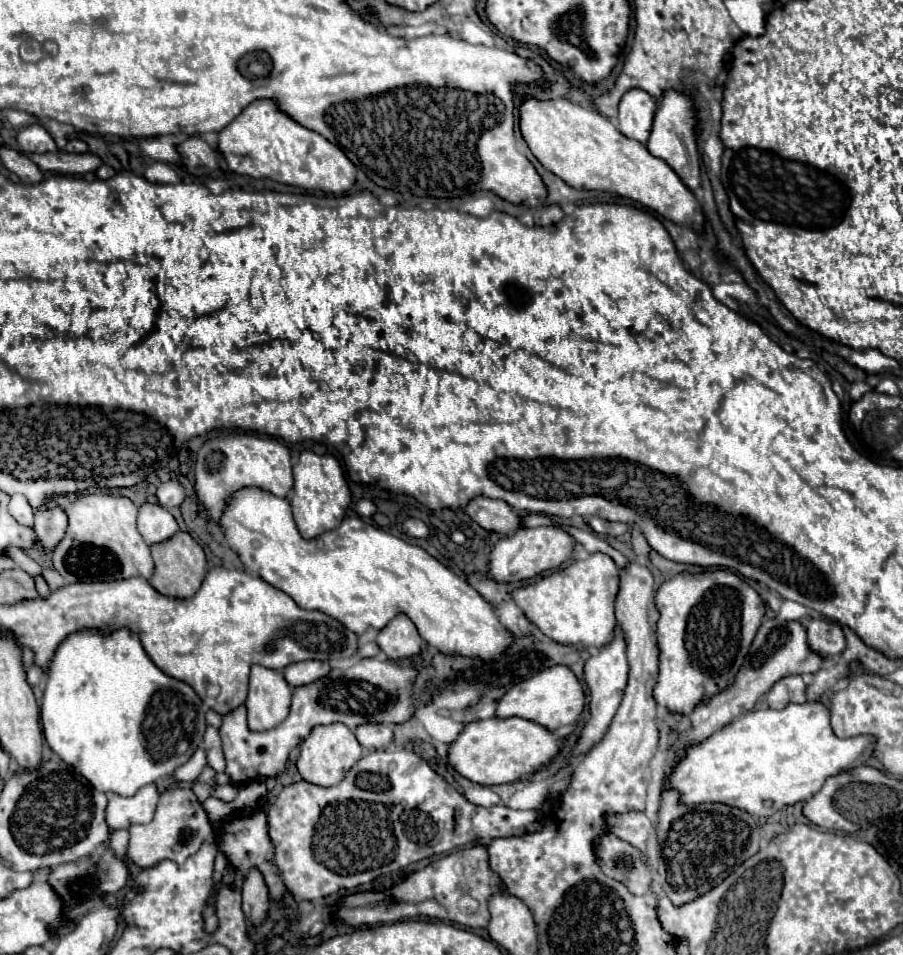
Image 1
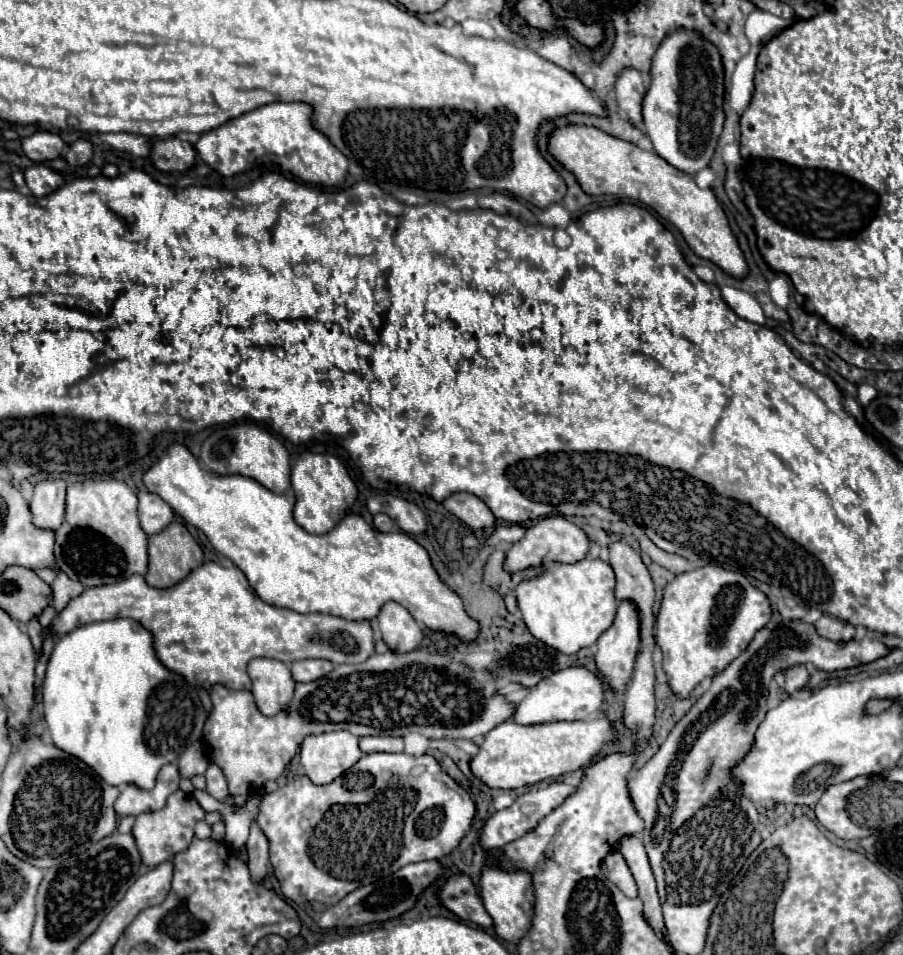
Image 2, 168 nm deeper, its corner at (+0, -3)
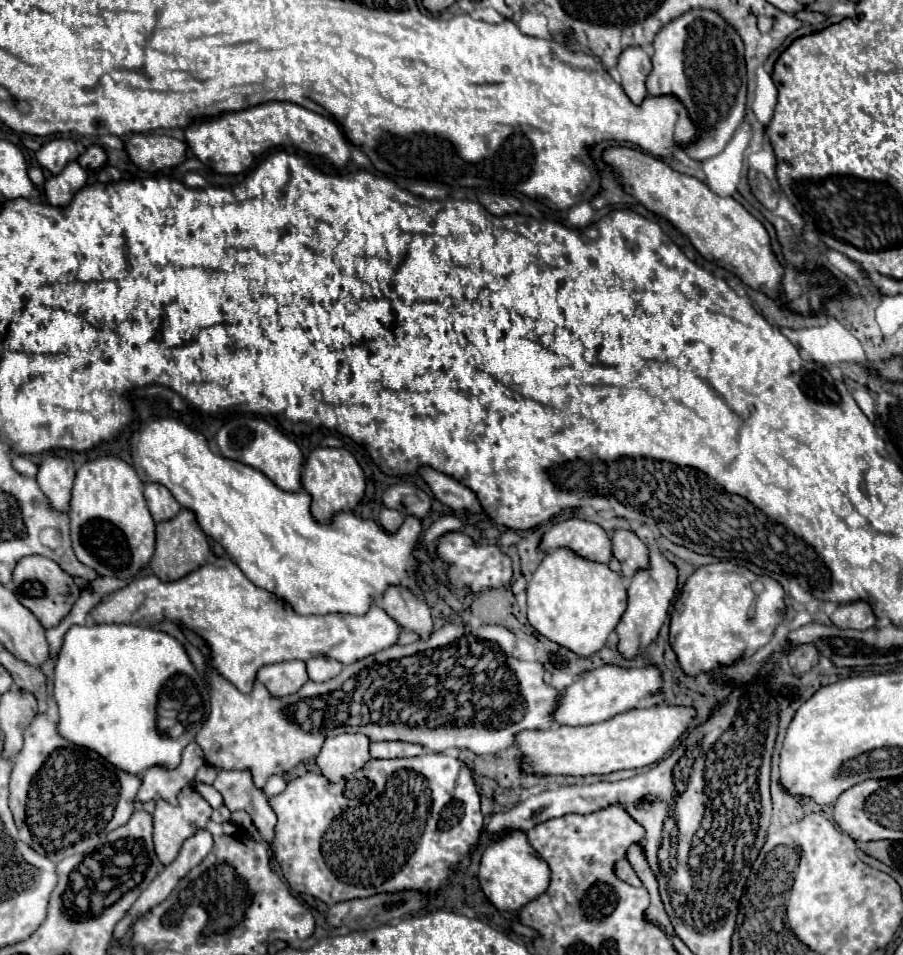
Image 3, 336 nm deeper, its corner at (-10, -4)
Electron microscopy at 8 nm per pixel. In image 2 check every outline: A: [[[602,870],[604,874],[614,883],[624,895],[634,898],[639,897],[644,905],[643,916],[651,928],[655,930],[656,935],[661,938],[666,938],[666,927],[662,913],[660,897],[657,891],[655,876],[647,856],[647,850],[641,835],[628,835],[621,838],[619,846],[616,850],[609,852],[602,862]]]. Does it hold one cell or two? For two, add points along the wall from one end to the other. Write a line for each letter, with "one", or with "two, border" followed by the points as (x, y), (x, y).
A: two, border (618, 849), (636, 883), (638, 896)

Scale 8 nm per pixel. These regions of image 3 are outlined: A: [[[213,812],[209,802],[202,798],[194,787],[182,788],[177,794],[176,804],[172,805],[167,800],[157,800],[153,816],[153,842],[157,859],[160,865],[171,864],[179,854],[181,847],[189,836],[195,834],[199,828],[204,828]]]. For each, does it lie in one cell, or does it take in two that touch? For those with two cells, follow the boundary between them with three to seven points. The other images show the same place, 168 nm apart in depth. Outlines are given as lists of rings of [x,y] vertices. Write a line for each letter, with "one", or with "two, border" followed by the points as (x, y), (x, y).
A: one

